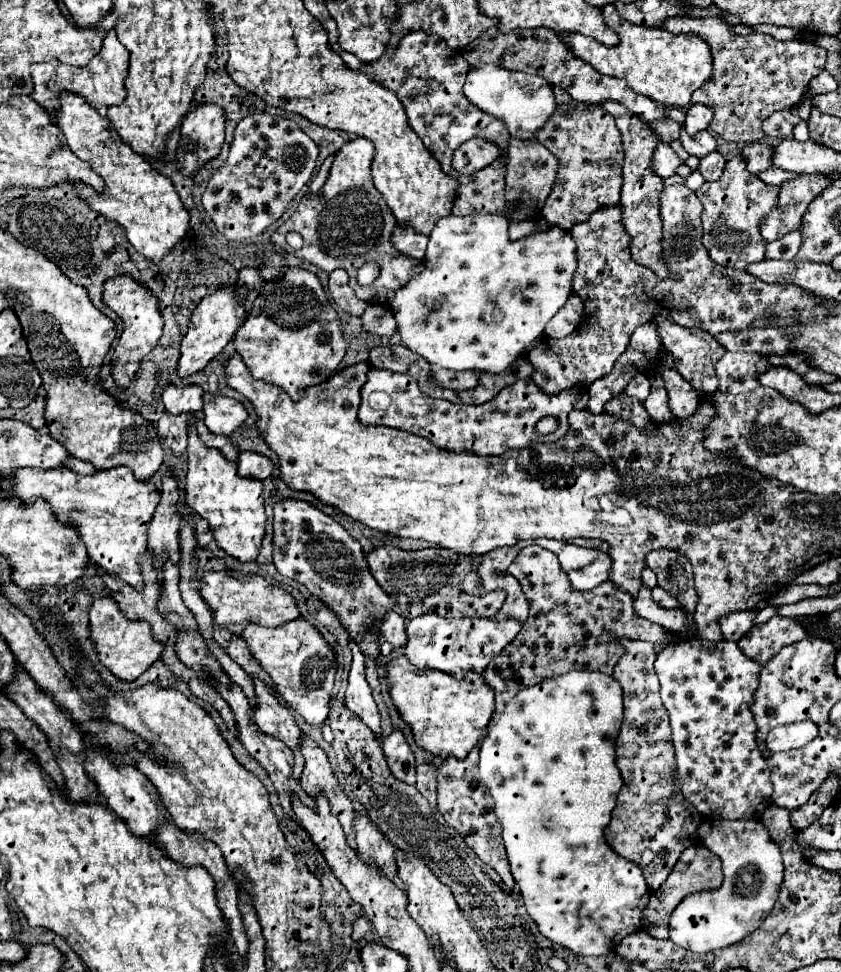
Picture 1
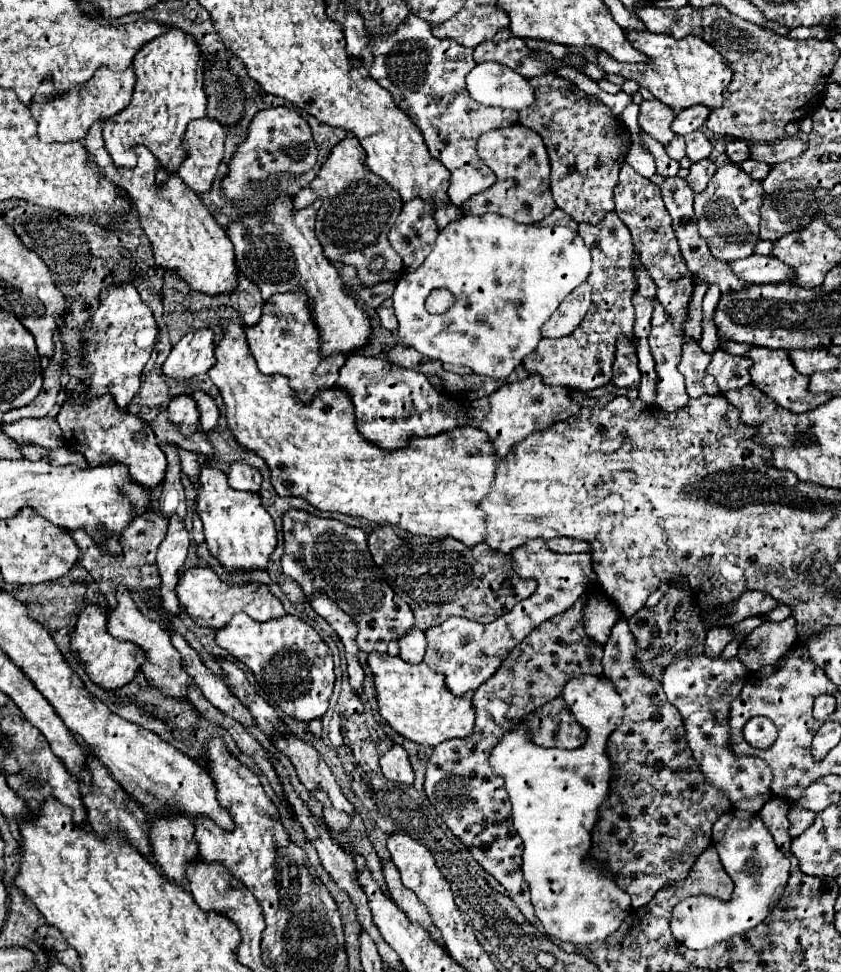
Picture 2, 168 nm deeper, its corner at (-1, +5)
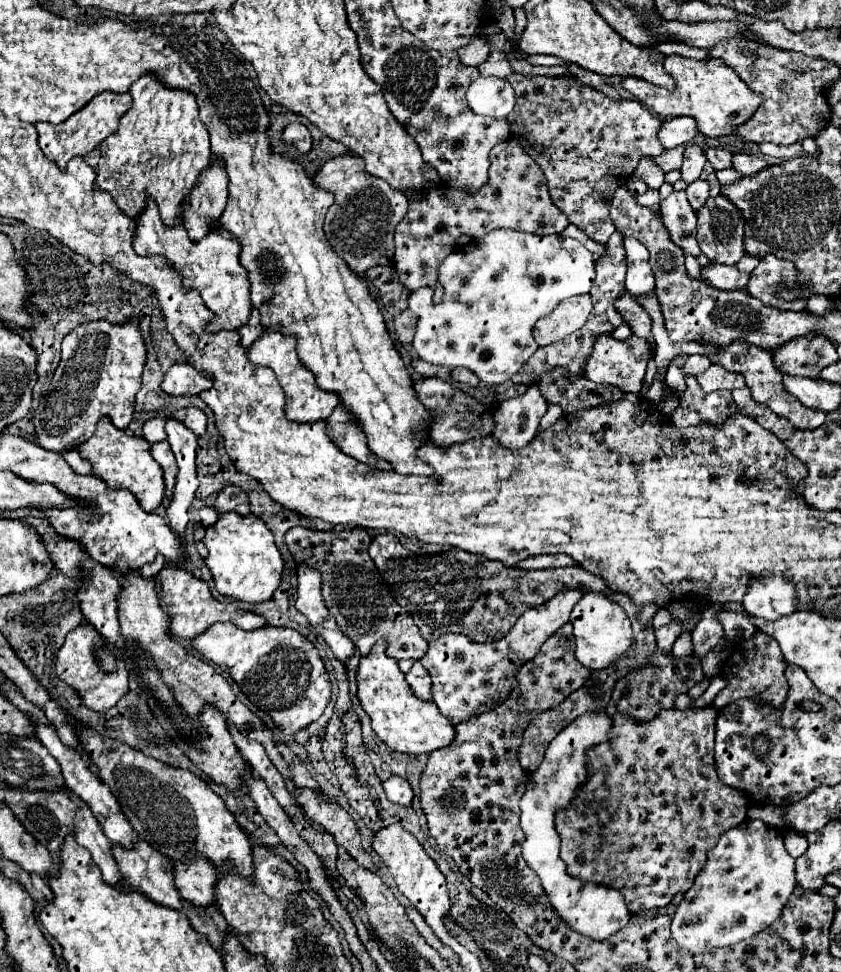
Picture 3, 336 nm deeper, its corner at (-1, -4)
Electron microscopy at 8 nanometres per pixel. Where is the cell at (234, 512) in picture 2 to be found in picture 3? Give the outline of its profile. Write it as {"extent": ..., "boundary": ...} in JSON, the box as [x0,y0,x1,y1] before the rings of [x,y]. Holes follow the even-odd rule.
{"extent":[203,512,283,604],"boundary":[[[237,512],[219,514],[219,520],[213,526],[205,528],[203,542],[209,550],[205,562],[213,574],[219,594],[251,604],[269,600],[273,596],[275,588],[279,586],[283,560],[279,548],[275,546],[271,530],[261,518],[251,514],[241,516]]]}

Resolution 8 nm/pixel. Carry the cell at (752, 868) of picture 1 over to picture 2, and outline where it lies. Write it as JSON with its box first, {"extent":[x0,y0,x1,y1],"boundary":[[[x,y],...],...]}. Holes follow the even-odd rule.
{"extent":[671,809,791,949],"boundary":[[[733,809],[721,815],[713,827],[713,847],[719,853],[723,869],[733,879],[735,889],[729,901],[695,895],[679,901],[673,907],[671,933],[689,949],[713,947],[715,943],[731,939],[733,935],[741,935],[759,925],[779,903],[789,879],[791,861],[785,851],[777,847],[773,835],[757,813]]]}

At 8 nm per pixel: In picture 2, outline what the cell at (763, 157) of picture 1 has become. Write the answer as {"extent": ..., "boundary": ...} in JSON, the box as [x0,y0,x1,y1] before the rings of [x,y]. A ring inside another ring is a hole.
{"extent":[725,141,749,163],"boundary":[[[729,141],[725,145],[725,153],[727,153],[727,157],[729,157],[731,163],[741,163],[741,161],[745,161],[749,157],[745,141]]]}

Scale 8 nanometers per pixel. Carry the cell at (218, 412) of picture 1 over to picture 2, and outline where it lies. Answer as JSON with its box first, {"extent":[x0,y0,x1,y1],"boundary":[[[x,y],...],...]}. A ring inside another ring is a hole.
{"extent":[191,391,219,431],"boundary":[[[203,391],[191,393],[191,399],[195,399],[195,403],[199,407],[199,425],[201,425],[201,429],[209,431],[209,427],[215,427],[217,419],[219,419],[219,409],[217,409],[215,401]]]}

